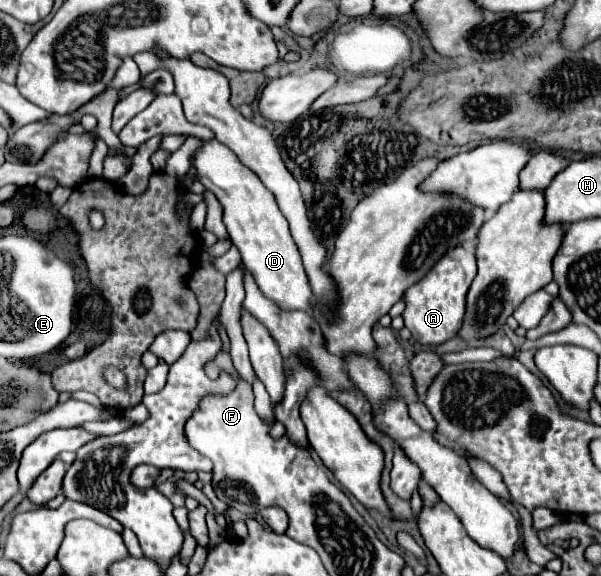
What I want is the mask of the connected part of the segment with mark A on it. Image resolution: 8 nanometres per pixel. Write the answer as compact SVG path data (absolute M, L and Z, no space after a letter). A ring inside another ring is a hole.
M457 245L455 249L449 249L423 277L423 281L417 281L407 289L403 295L405 301L405 327L411 331L413 339L423 345L439 345L451 337L455 337L463 321L465 313L465 295L469 291L469 285L477 273L475 255L473 249L467 249L463 245Z

